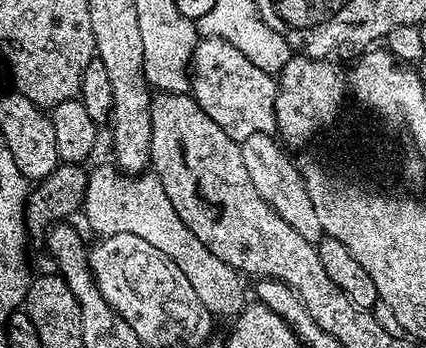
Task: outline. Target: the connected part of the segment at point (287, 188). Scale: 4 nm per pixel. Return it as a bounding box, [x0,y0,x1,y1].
[241,132,324,242]

